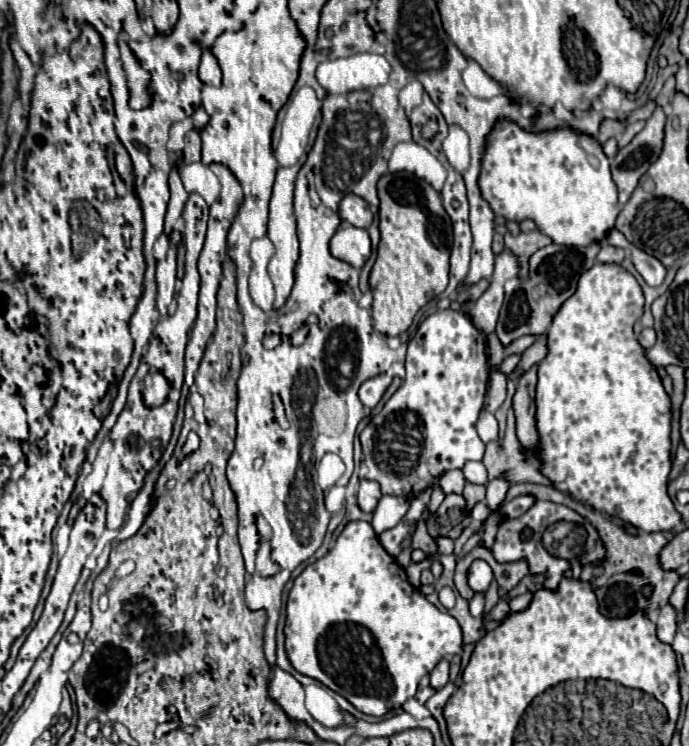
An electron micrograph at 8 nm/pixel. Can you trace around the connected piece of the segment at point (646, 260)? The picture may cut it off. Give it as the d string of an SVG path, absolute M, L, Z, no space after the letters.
M631 247L631 261L633 261L635 269L645 279L647 285L659 287L663 283L663 279L665 279L665 267L655 257L647 255L645 251L639 251L637 247Z

